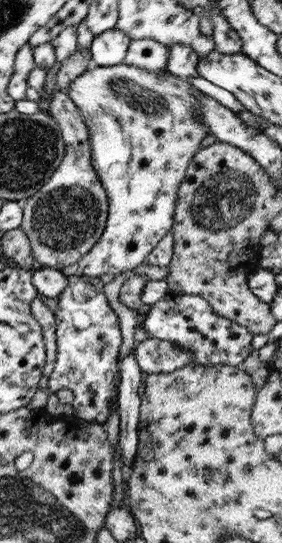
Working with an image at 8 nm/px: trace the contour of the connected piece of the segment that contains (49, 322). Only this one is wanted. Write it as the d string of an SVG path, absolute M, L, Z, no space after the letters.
M39 298L31 302L30 312L41 328L42 338L45 344L45 361L42 375L48 377L52 372L56 358L56 321L52 312L49 311Z

